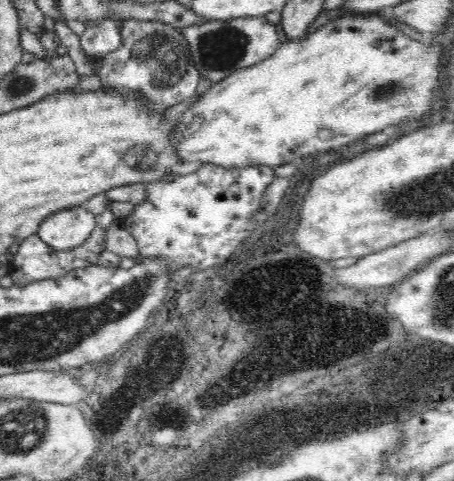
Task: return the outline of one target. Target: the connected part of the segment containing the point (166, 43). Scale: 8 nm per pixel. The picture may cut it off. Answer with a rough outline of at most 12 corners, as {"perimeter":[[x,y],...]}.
{"perimeter":[[138,19],[103,56],[102,89],[162,113],[201,74],[180,28]]}

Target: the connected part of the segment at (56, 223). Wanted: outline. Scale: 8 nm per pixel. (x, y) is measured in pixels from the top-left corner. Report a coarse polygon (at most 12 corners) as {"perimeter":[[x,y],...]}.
{"perimeter":[[78,205],[47,216],[37,235],[57,252],[82,246],[96,226]]}

